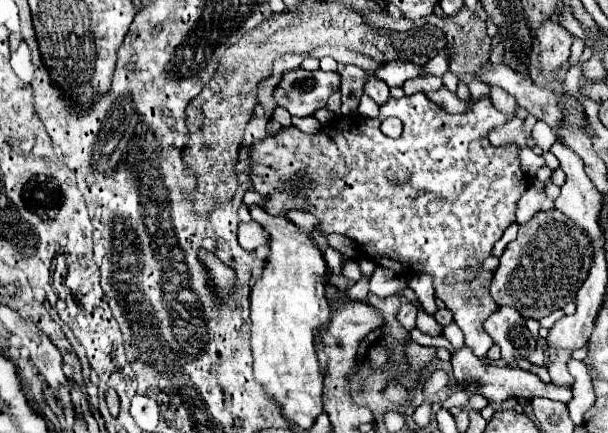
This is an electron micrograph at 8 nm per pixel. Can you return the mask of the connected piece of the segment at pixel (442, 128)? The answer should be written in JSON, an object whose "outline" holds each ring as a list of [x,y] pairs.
{"outline":[[[423,93],[403,95],[401,99],[391,97],[385,109],[387,117],[399,117],[403,121],[403,133],[399,139],[381,133],[381,119],[361,115],[335,121],[331,137],[321,133],[309,135],[297,127],[287,127],[253,145],[251,169],[253,189],[269,195],[265,205],[269,213],[287,215],[289,209],[309,211],[321,221],[321,231],[347,235],[371,261],[377,259],[379,265],[395,273],[431,273],[435,279],[435,295],[445,301],[455,323],[465,333],[465,345],[483,359],[493,345],[493,339],[483,329],[483,321],[497,309],[489,295],[493,273],[481,271],[471,283],[445,285],[443,281],[455,267],[479,269],[481,261],[489,257],[493,243],[497,243],[503,231],[515,223],[515,207],[529,187],[529,181],[521,171],[519,145],[509,143],[493,147],[487,139],[487,133],[495,125],[505,125],[509,117],[497,111],[487,97],[481,97],[479,101],[471,99],[471,103],[471,109],[465,113],[449,115]]]}

